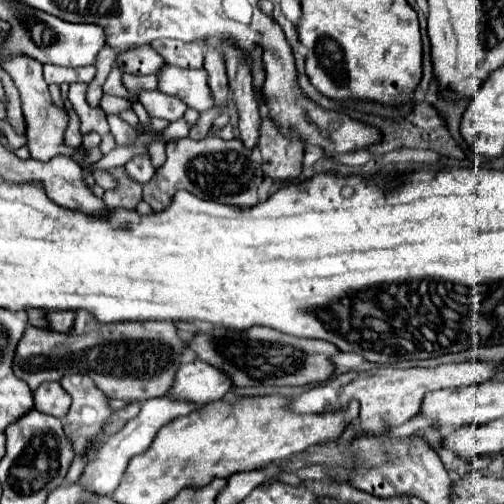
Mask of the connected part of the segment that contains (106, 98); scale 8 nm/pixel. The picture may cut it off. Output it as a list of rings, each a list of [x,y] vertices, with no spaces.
[[[103,94],[99,106],[103,111],[107,111],[109,115],[111,115],[111,113],[113,113],[113,115],[117,115],[117,113],[121,113],[121,111],[125,111],[125,109],[131,109],[131,107],[133,107],[133,105],[131,105],[129,101],[125,101],[123,97],[113,97],[113,95],[108,94]]]

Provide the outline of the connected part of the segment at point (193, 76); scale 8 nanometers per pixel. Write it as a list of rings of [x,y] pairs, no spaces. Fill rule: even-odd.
[[[165,65],[157,77],[161,79],[161,91],[179,97],[187,107],[203,111],[215,103],[209,91],[209,75],[205,69],[181,69]]]

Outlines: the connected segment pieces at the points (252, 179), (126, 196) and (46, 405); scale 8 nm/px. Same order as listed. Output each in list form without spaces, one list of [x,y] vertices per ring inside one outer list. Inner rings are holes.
[[[205,137],[205,139],[179,139],[177,143],[167,143],[167,159],[155,171],[153,179],[143,183],[143,199],[151,205],[151,209],[161,211],[169,205],[171,197],[179,189],[187,189],[197,197],[213,199],[217,203],[243,205],[249,207],[259,201],[259,185],[263,183],[263,169],[257,161],[255,149],[245,147],[241,139],[225,141],[221,137]]]
[[[115,167],[109,169],[109,173],[113,175],[113,179],[117,181],[117,187],[111,191],[105,191],[103,201],[107,203],[107,207],[127,207],[127,209],[135,209],[135,205],[141,199],[141,185],[137,181],[133,181],[131,177],[127,177],[125,167]]]
[[[43,383],[35,393],[35,409],[53,417],[65,417],[69,411],[69,395],[59,383]]]

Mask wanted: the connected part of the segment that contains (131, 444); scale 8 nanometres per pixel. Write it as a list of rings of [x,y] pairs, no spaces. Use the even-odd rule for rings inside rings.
[[[169,395],[153,397],[153,399],[143,401],[139,415],[133,417],[133,419],[129,419],[121,431],[113,433],[111,437],[107,437],[107,439],[103,441],[103,445],[97,449],[95,457],[89,459],[89,463],[85,465],[85,471],[83,471],[83,475],[79,477],[79,483],[81,483],[87,491],[91,491],[91,493],[95,493],[95,495],[107,495],[107,497],[111,497],[111,495],[115,493],[115,489],[119,487],[121,479],[123,479],[123,473],[125,473],[125,469],[127,469],[129,459],[131,459],[133,455],[137,455],[137,453],[143,453],[147,447],[150,447],[155,433],[157,433],[165,423],[173,421],[175,417],[179,417],[177,413],[189,415],[189,413],[193,413],[193,411],[199,411],[201,407],[203,407],[203,405],[199,405],[199,403],[171,399]]]

